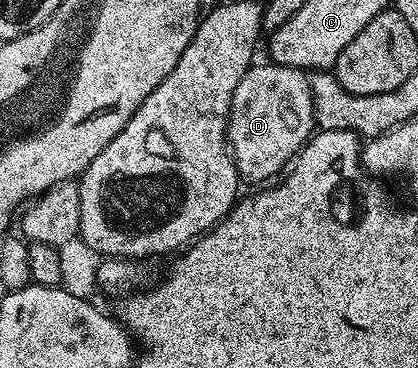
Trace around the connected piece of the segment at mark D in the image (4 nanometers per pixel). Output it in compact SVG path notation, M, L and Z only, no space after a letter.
M268 65L250 66L243 80L239 80L239 88L235 88L235 96L231 96L225 136L242 183L265 184L276 179L305 147L315 130L310 75L294 66Z

